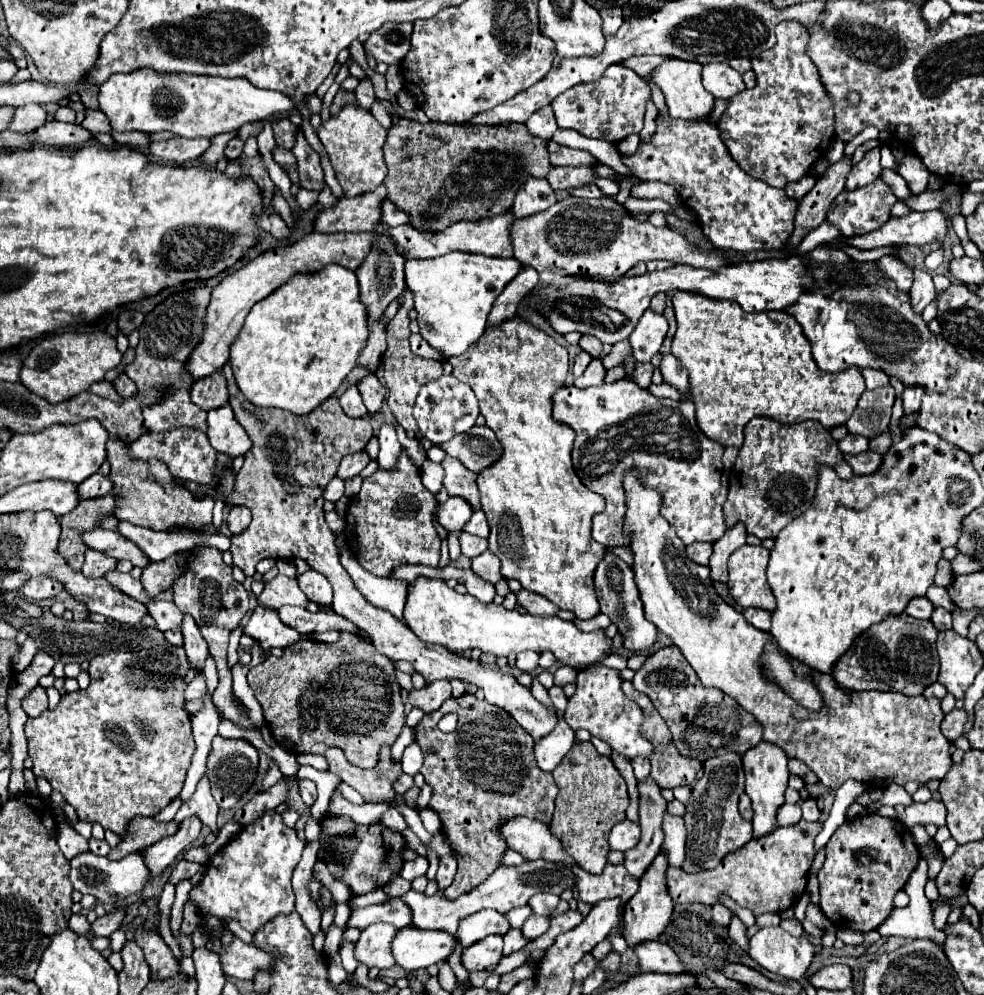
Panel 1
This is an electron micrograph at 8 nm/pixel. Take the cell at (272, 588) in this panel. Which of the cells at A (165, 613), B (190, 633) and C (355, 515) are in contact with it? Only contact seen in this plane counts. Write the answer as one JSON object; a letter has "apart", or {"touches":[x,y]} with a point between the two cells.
{"A":"apart","B":"apart","C":"apart"}

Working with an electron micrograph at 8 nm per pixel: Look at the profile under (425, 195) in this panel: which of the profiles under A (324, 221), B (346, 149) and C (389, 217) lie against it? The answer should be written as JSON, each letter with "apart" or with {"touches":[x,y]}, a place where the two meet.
{"A":{"touches":[386,190]},"B":{"touches":[384,158]},"C":{"touches":[398,209]}}

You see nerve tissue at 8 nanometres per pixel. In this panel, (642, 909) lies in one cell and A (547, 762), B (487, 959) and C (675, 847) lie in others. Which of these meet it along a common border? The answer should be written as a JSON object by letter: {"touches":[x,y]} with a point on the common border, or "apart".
{"A":"apart","B":"apart","C":{"touches":[666,855]}}

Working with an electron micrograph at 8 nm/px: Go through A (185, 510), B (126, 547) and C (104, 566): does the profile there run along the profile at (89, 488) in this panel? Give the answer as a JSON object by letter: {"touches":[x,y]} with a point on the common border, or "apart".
{"A":{"touches":[112,481]},"B":"apart","C":"apart"}

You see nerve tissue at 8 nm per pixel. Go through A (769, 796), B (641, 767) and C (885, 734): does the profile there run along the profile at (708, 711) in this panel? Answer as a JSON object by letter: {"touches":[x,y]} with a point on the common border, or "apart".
{"A":{"touches":[752,746]},"B":"apart","C":{"touches":[720,690]}}

